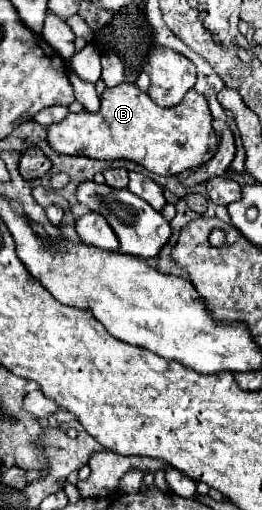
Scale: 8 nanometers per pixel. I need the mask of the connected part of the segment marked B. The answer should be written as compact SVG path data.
M120 84L114 88L106 88L100 96L100 110L96 114L92 112L78 112L78 114L68 114L62 122L56 122L48 126L48 144L52 150L58 154L68 154L68 156L88 156L94 160L130 160L140 166L144 166L148 172L162 174L162 176L176 176L184 170L198 168L210 156L214 154L218 146L216 132L212 130L212 114L208 108L208 102L202 94L196 90L188 90L186 96L182 98L180 104L172 108L160 108L150 100L150 96L134 84Z

